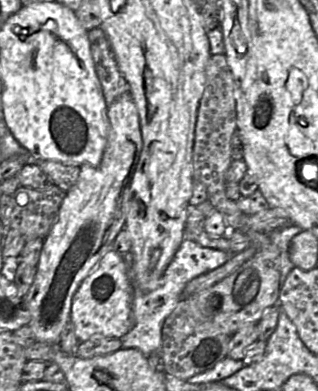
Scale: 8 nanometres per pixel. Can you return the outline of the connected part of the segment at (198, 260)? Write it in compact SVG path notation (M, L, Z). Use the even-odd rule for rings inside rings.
M185 238L172 261L165 269L155 290L142 292L134 288L134 297L132 300L133 327L120 338L121 349L138 349L147 358L152 353L159 353L162 344L162 327L164 321L178 305L186 284L192 279L222 266L229 260L230 256L230 252L203 247L195 241Z

